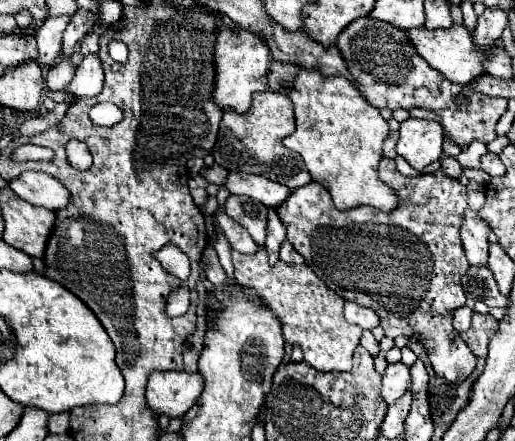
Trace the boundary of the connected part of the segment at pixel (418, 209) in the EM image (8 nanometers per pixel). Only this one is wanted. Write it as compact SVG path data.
M390 158L380 160L380 178L398 196L398 206L392 212L380 212L370 206L358 206L340 212L338 208L334 208L334 202L326 188L318 182L310 182L302 188L292 190L290 198L276 208L278 218L288 230L290 244L306 258L306 264L314 268L318 278L324 280L328 288L338 292L344 300L374 308L380 316L380 326L384 328L386 336L396 338L400 334L418 334L422 340L428 340L422 342L422 346L430 356L434 372L448 382L462 382L476 368L476 356L452 328L454 310L466 304L460 276L462 272L466 272L466 268L470 268L462 240L458 236L462 216L468 208L466 186L442 172L406 178L396 170L394 160Z

